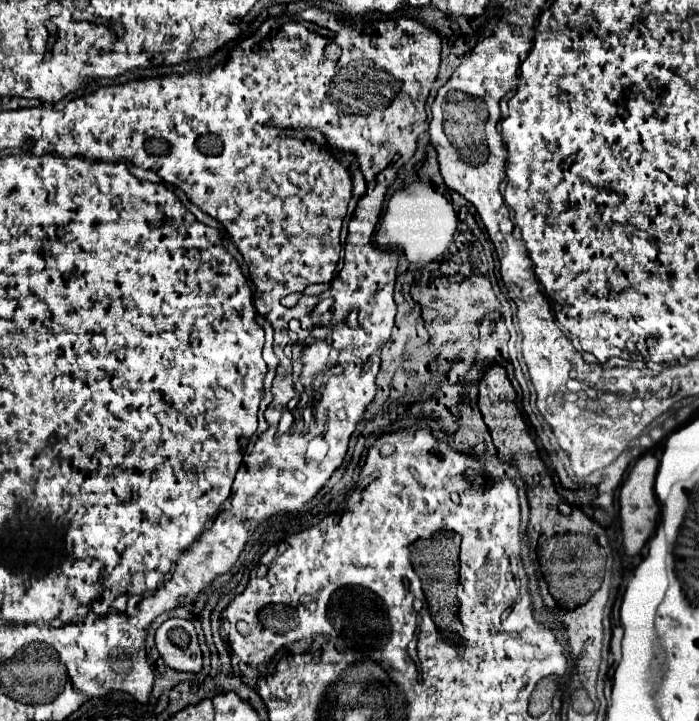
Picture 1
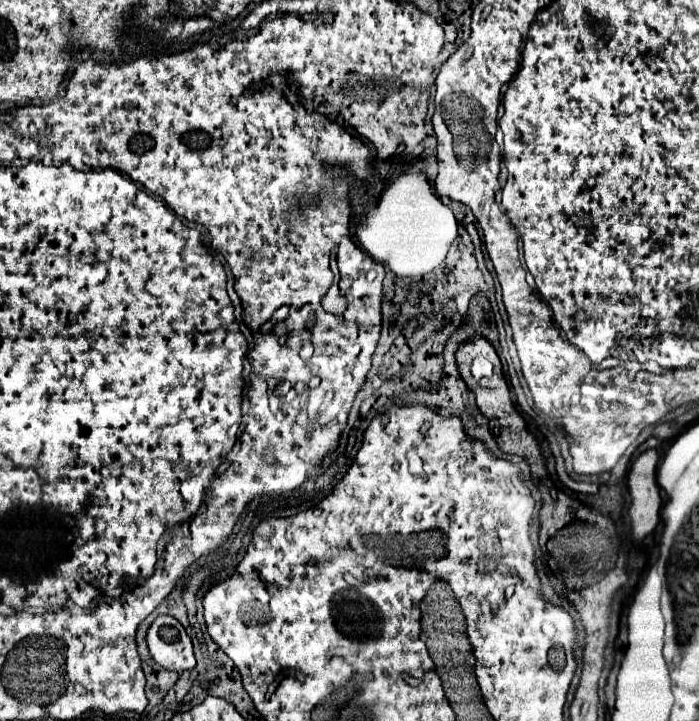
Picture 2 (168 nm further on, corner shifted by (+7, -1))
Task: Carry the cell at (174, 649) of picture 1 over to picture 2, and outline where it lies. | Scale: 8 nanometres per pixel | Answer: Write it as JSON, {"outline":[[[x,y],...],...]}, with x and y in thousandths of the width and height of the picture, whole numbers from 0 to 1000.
{"outline":[[[230,853],[219,861],[210,875],[210,895],[216,911],[242,931],[259,933],[279,925],[276,892],[262,867],[245,853]]]}

